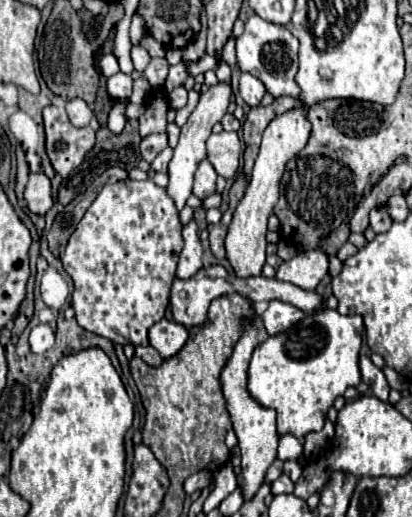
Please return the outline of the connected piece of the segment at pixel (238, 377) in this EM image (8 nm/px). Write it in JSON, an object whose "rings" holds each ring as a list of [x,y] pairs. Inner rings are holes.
{"rings":[[[251,317],[243,319],[243,333],[239,337],[239,341],[233,347],[231,357],[227,359],[223,371],[221,371],[221,389],[223,389],[223,397],[227,403],[227,411],[233,423],[233,431],[239,439],[239,447],[241,447],[241,481],[243,481],[243,493],[245,499],[251,499],[251,495],[255,495],[255,491],[263,485],[263,477],[265,471],[269,469],[269,465],[275,461],[277,457],[277,443],[279,443],[279,433],[275,427],[275,411],[263,407],[247,389],[249,383],[249,361],[251,361],[251,351],[259,345],[257,339],[257,325]]]}

